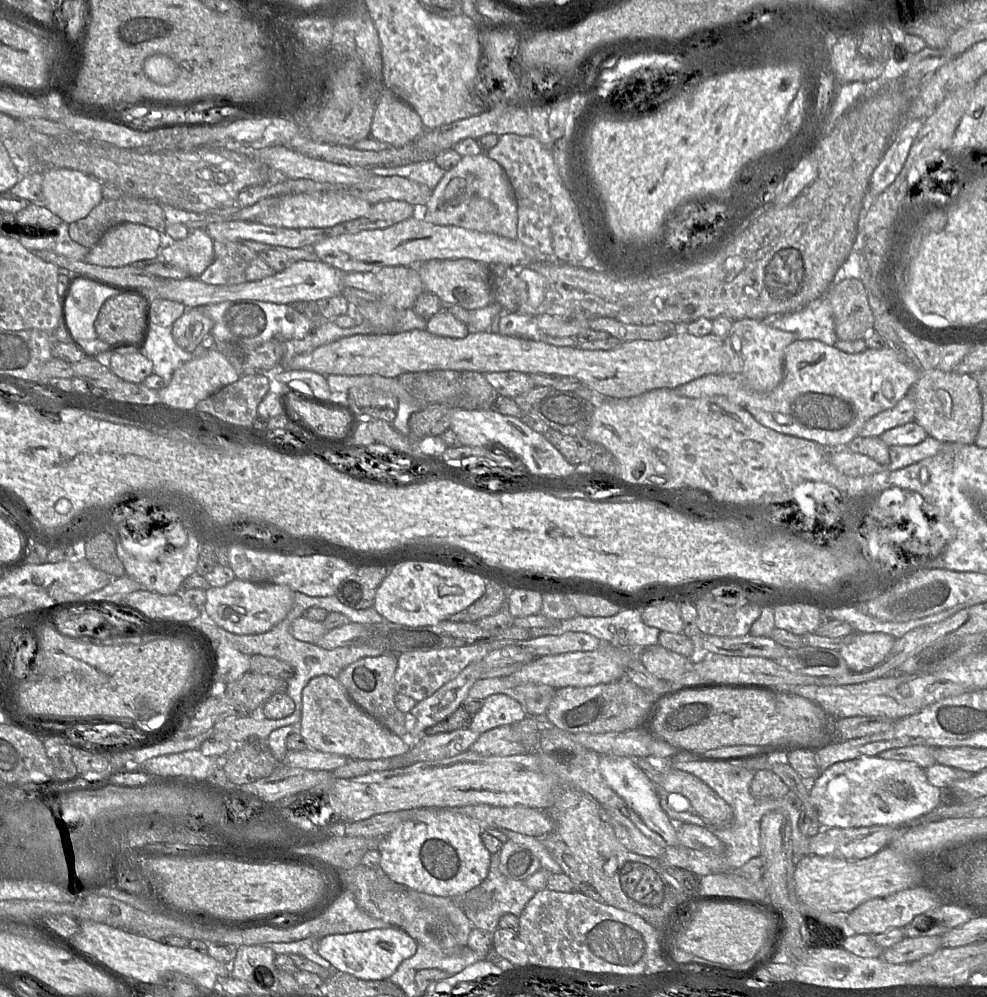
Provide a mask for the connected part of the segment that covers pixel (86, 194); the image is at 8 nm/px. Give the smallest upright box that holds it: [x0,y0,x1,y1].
[42,168,103,224]

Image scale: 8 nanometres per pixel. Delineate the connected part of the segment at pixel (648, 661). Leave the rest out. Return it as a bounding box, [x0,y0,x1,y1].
[639,644,692,683]

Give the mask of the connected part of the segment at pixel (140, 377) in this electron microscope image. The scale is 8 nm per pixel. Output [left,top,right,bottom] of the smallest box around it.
[109,349,153,383]

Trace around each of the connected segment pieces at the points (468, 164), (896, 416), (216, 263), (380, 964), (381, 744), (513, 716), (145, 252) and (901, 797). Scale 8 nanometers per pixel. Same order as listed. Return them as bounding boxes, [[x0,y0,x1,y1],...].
[[413,152,518,239],[859,394,915,437],[198,241,258,285],[317,928,417,980],[300,674,410,760],[469,694,526,734],[84,223,161,267],[810,756,941,828]]

